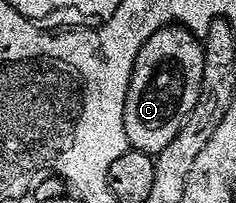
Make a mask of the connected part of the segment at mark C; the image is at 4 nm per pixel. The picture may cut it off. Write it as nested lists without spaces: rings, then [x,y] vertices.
[[[179,25],[159,27],[142,45],[138,57],[134,61],[134,69],[130,77],[130,89],[126,93],[124,106],[124,124],[128,146],[134,151],[145,151],[147,155],[156,156],[170,141],[174,141],[174,133],[182,129],[186,117],[194,109],[198,101],[198,93],[202,85],[202,69],[204,68],[204,44],[192,31]]]

